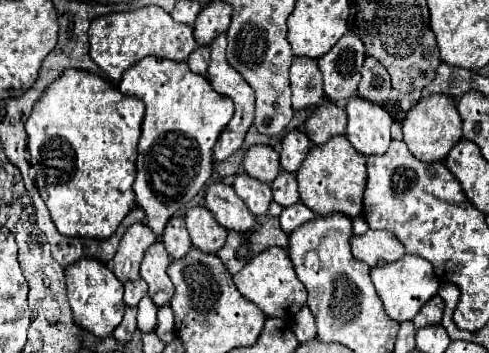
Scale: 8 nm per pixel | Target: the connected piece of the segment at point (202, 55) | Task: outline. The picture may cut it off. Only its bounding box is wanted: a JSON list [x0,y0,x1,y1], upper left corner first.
[188,47,210,75]

